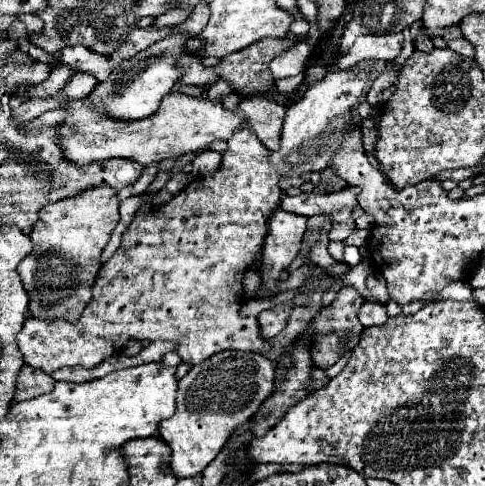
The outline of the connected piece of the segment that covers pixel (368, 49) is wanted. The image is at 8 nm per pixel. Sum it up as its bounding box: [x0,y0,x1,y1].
[338,33,404,69]

